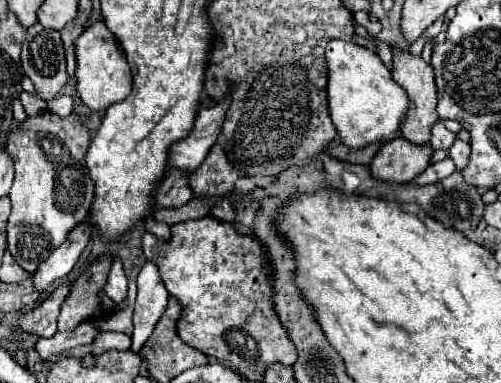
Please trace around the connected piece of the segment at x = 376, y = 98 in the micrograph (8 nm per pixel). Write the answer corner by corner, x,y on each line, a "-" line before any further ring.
332,38
326,44
326,66
330,116
340,140
350,148
362,148
372,142
396,138
408,110
408,94
392,80
392,72
378,54
370,48

